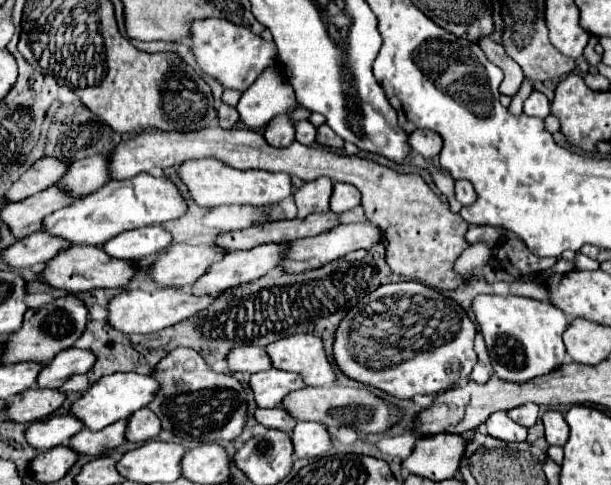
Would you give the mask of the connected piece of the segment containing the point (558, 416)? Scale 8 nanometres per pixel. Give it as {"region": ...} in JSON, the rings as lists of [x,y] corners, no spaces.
{"region":[[[548,410],[548,412],[544,412],[542,422],[544,422],[544,428],[546,428],[546,440],[550,444],[564,446],[566,440],[568,440],[568,434],[570,434],[570,428],[564,420],[564,414],[560,410]]]}

